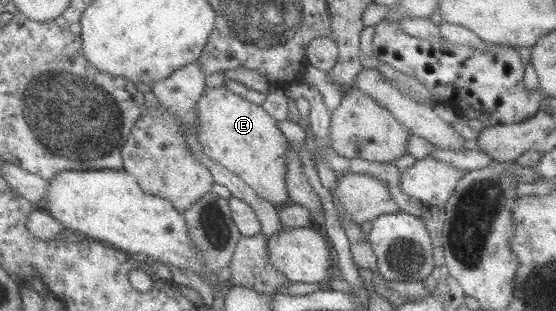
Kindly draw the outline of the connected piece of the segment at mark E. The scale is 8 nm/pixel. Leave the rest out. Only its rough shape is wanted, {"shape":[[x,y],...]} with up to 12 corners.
{"shape":[[225,86],[199,100],[199,141],[279,208],[292,142]]}

